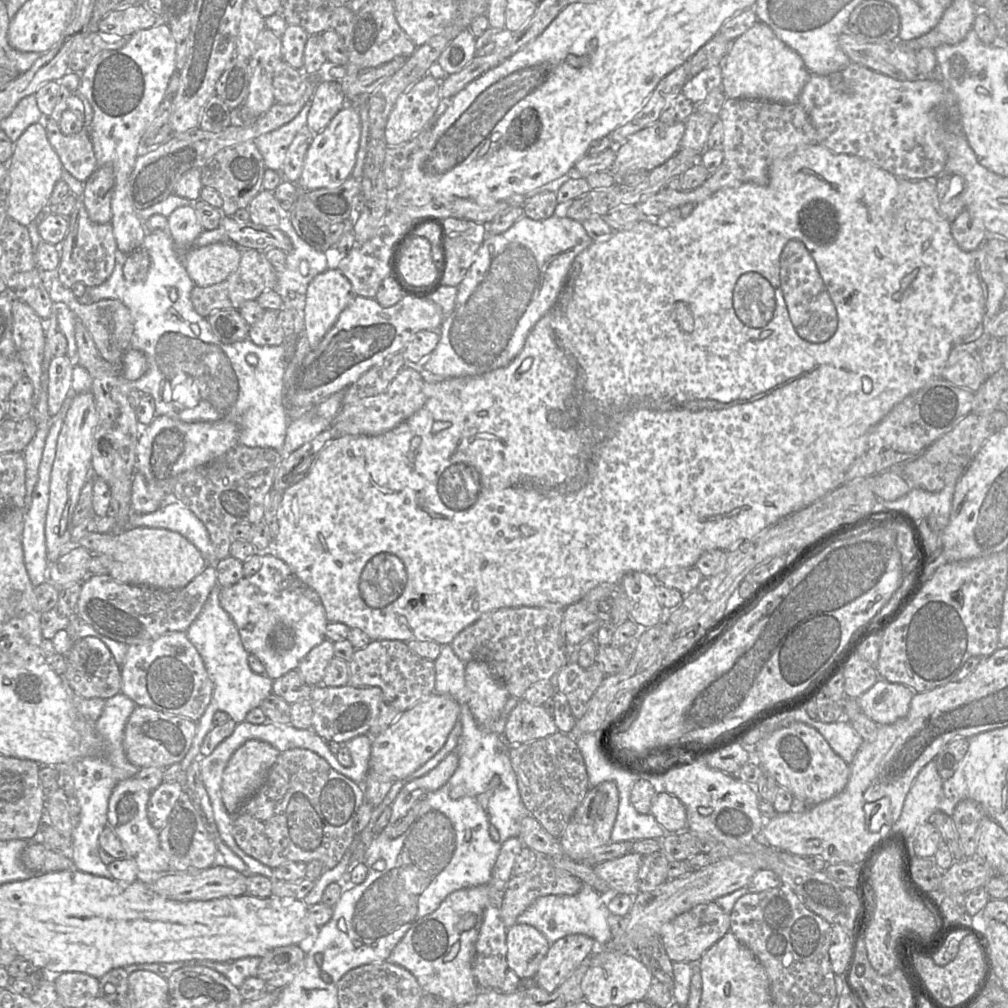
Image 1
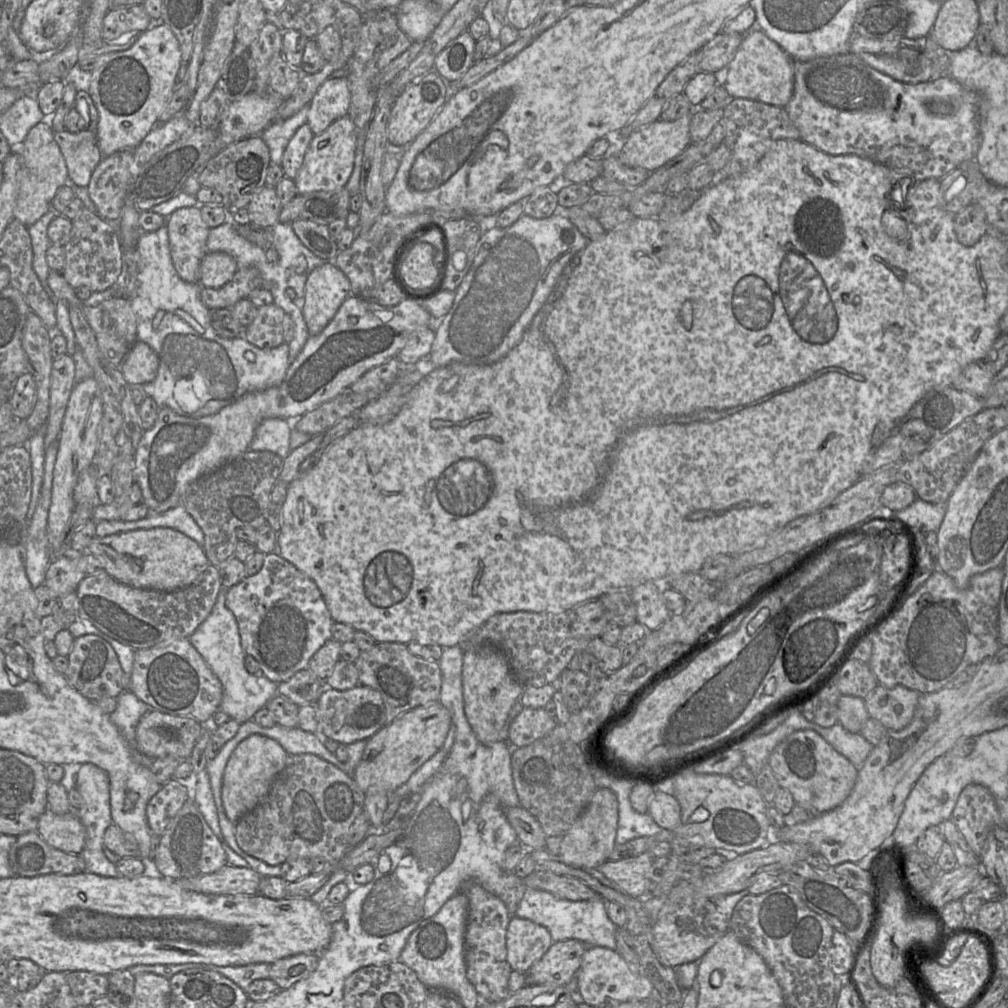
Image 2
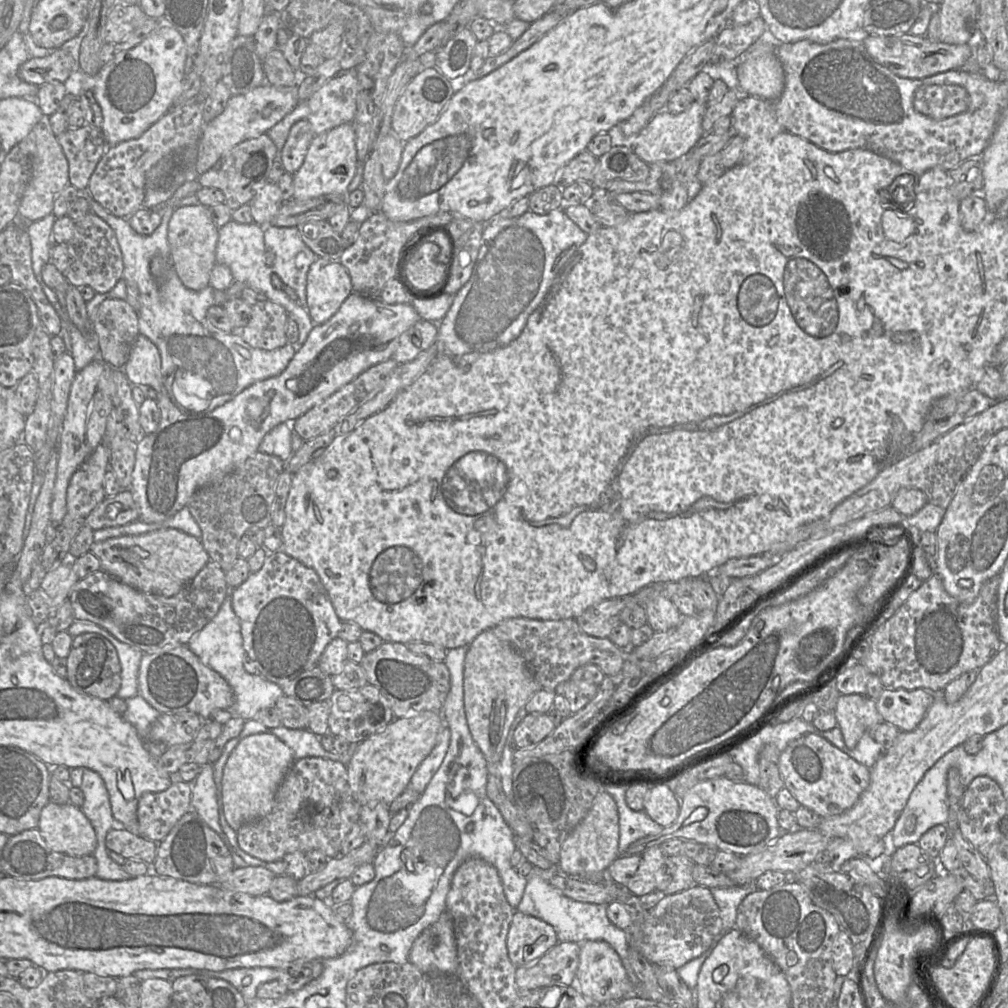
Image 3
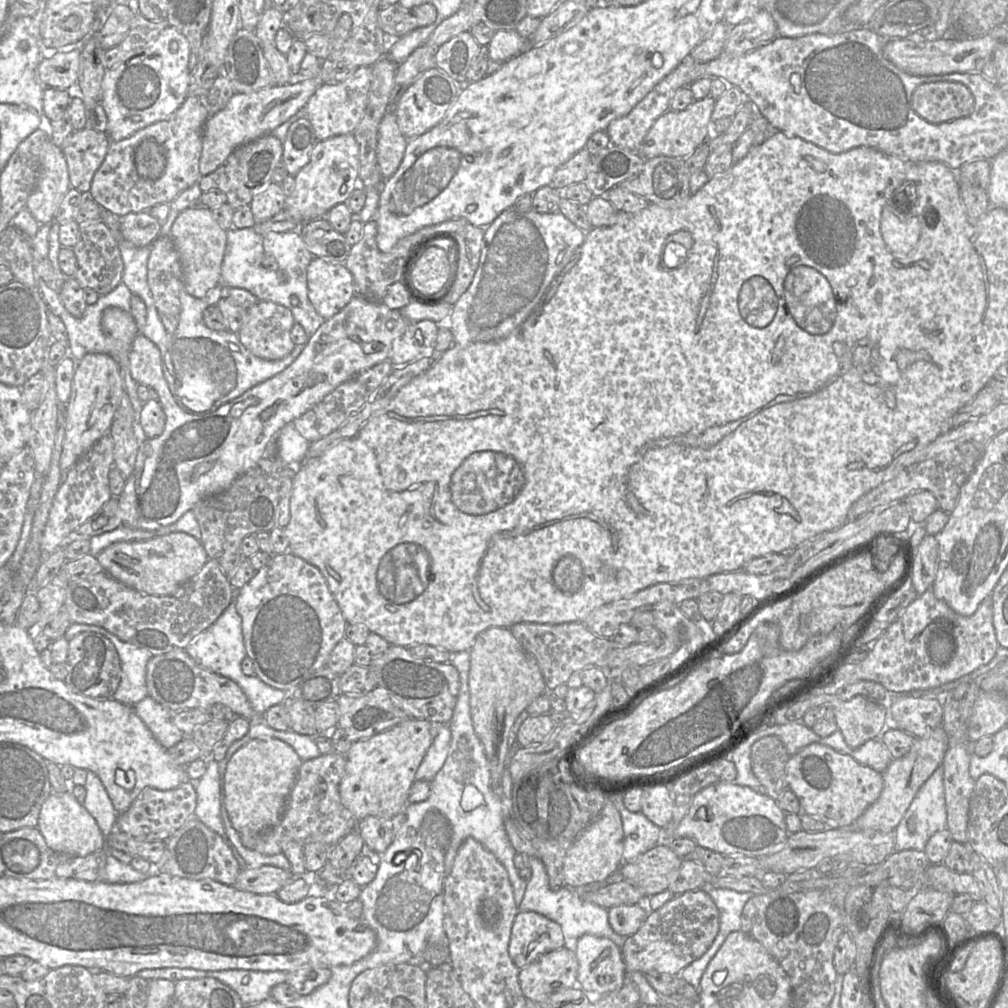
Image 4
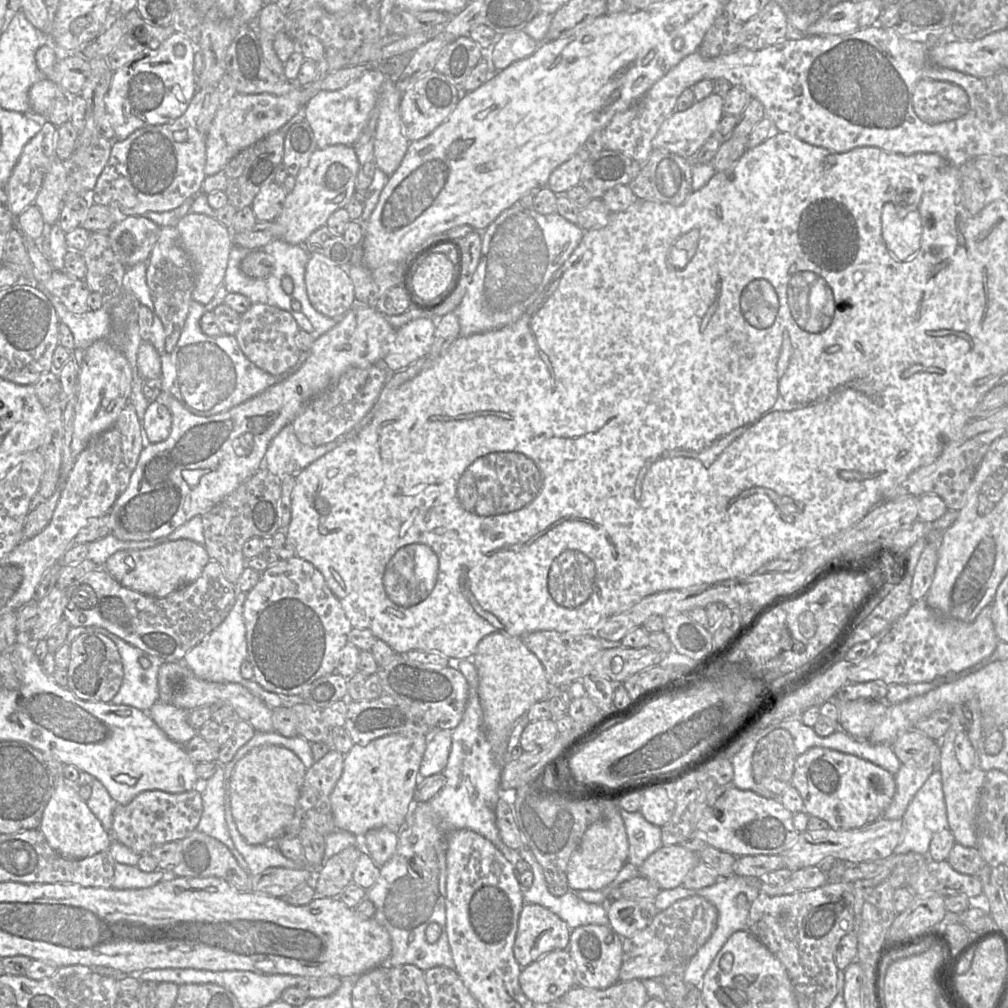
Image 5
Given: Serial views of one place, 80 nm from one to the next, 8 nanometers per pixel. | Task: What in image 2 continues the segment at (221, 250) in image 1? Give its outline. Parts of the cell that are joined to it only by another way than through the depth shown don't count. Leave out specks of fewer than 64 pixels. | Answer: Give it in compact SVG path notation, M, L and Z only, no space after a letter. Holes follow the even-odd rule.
M207 252L199 270L199 284L218 289L232 280L238 266L236 260L225 252Z

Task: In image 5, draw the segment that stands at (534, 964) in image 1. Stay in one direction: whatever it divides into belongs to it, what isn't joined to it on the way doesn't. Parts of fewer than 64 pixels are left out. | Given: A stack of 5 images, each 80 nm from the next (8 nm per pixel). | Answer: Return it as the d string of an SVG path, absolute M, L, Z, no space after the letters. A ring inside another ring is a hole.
M525 903L519 916L513 947L514 957L524 968L542 955L568 950L571 929L549 909Z

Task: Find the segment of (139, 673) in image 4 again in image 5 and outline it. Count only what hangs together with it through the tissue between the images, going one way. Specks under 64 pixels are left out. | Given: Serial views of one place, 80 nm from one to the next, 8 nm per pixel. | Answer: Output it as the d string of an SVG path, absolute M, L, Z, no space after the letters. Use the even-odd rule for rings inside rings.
M70 627L65 643L70 645L77 637L85 633L99 633L106 636L115 643L121 656L123 665L123 681L119 691L113 697L111 704L128 705L142 711L148 711L152 705L159 700L157 680L159 669L164 663L164 660L128 644L102 627Z

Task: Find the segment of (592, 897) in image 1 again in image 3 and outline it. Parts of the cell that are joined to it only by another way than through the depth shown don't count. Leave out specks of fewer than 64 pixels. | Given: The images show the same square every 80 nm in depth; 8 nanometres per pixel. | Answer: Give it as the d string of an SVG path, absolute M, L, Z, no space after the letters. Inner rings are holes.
M538 875L527 876L527 885L517 911L550 924L559 942L582 944L585 941L605 941L619 955L627 976L636 993L642 992L642 982L636 976L629 961L629 946L625 930L617 928L607 917L607 905L578 902L565 896L560 890L551 886Z

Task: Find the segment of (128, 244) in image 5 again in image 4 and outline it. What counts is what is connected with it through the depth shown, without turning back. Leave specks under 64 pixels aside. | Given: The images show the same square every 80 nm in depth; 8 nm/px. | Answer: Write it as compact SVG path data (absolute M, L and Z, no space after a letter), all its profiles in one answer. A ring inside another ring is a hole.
M147 211L129 213L120 218L122 237L136 247L151 245L160 235L161 225Z

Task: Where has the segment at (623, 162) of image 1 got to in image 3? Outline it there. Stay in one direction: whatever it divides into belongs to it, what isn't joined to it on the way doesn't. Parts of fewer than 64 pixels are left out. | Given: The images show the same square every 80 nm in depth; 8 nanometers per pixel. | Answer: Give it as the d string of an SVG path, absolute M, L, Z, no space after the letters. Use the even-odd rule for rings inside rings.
M693 101L687 110L672 114L662 110L654 114L648 124L632 139L630 148L647 164L659 161L672 161L687 154L704 135L702 120L706 103Z

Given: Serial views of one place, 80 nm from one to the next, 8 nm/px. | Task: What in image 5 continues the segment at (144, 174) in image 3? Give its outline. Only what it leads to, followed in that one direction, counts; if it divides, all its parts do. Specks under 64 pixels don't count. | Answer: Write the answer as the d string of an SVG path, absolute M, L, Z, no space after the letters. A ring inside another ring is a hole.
M217 86L200 88L193 96L187 110L172 123L149 125L133 132L125 140L112 141L107 165L93 189L93 203L114 210L119 217L143 216L149 211L166 212L180 207L187 199L202 190L206 178L206 138L208 129L220 107Z

